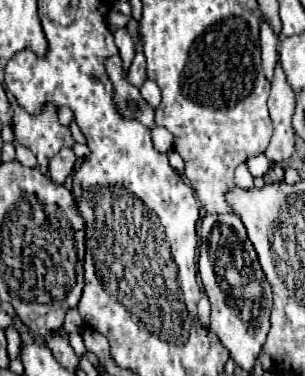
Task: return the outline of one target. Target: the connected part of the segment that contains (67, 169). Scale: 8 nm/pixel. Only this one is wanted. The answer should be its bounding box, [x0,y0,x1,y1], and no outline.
[49,147,75,183]

